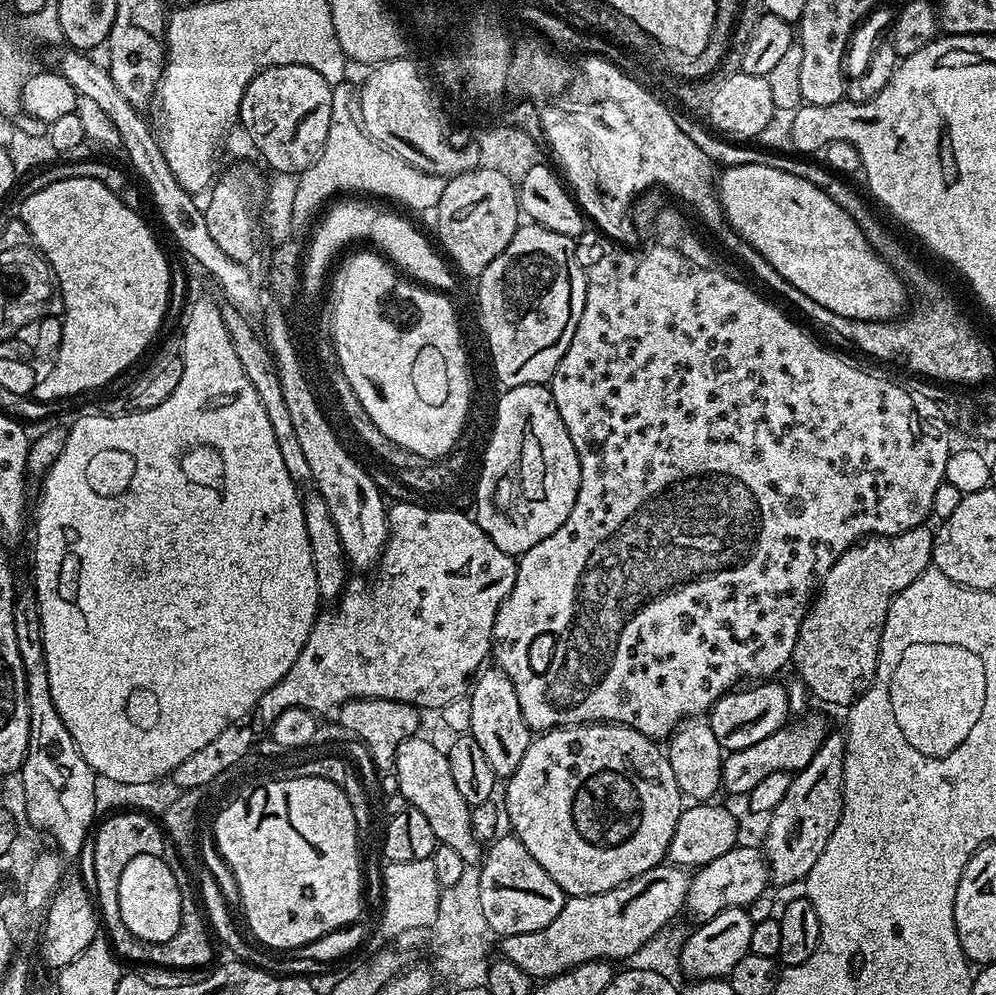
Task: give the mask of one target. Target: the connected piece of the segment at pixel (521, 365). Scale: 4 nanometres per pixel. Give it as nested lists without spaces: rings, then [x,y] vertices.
[[[521,223],[514,238],[510,238],[510,246],[478,278],[476,300],[480,303],[480,324],[492,351],[492,368],[505,389],[527,384],[547,385],[570,346],[570,338],[574,338],[574,330],[578,330],[588,277],[582,264],[580,268],[575,260],[576,248],[572,244],[575,244],[573,237],[554,234],[554,230],[546,230],[540,224]]]

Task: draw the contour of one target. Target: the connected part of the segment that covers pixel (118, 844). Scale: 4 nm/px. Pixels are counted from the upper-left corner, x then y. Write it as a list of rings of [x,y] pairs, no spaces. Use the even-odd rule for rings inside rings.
[[[131,810],[105,815],[95,825],[94,835],[90,840],[90,846],[94,850],[94,878],[90,884],[94,889],[94,903],[98,909],[99,919],[105,929],[108,927],[106,939],[121,961],[130,960],[136,966],[154,966],[156,956],[152,956],[152,952],[160,952],[160,945],[146,942],[130,934],[130,930],[126,930],[126,922],[122,922],[118,910],[118,882],[122,878],[122,870],[126,862],[130,862],[132,856],[138,854],[164,856],[166,852],[164,844],[166,848],[166,833],[163,827],[151,815]],[[140,952],[148,952],[148,956],[140,956]]]

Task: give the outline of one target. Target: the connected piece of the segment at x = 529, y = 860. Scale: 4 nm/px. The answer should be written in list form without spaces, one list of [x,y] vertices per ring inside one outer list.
[[[515,834],[501,835],[487,845],[482,856],[482,863],[479,865],[481,881],[478,882],[478,902],[481,906],[480,914],[483,920],[488,923],[489,929],[493,933],[497,932],[500,938],[513,936],[514,934],[530,934],[534,930],[542,930],[558,918],[558,910],[562,910],[566,899],[566,893],[560,889],[558,882],[534,862],[530,850],[522,844]]]

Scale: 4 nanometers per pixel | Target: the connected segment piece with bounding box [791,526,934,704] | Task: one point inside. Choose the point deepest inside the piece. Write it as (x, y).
(838, 644)

